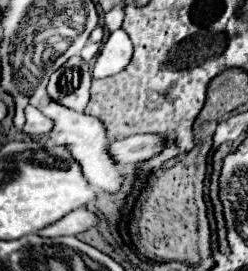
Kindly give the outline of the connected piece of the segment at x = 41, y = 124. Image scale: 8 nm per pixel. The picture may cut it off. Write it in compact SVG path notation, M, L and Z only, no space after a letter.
M27 108L27 122L23 126L23 130L31 136L45 136L49 134L53 128L53 120L45 118L41 112L37 112L35 108Z

